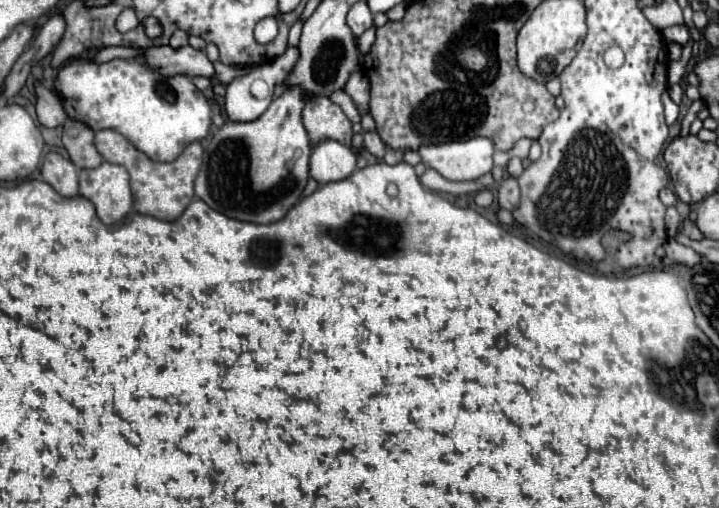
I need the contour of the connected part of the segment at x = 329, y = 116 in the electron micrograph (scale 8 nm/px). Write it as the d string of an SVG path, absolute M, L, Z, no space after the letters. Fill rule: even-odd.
M329 97L309 99L305 105L305 129L309 131L311 145L319 145L327 139L339 141L341 145L351 147L353 139L353 125L347 115L335 105Z

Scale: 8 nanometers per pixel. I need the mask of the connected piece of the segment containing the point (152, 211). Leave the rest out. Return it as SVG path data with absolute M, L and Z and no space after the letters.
M103 129L103 131L97 131L97 149L105 157L105 161L121 163L129 171L131 191L135 197L135 211L139 211L143 215L153 215L157 219L173 221L193 201L193 197L195 197L193 195L193 181L199 173L201 157L203 157L201 143L191 143L171 163L157 163L157 161L151 161L139 149L135 149L135 145L127 137L123 137L121 133L117 133L113 129Z

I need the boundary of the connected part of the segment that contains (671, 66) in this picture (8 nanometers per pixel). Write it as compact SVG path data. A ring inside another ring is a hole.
M690 37L686 45L682 47L681 58L677 61L670 61L667 66L668 85L677 84L686 74L688 62L692 56L694 40Z

